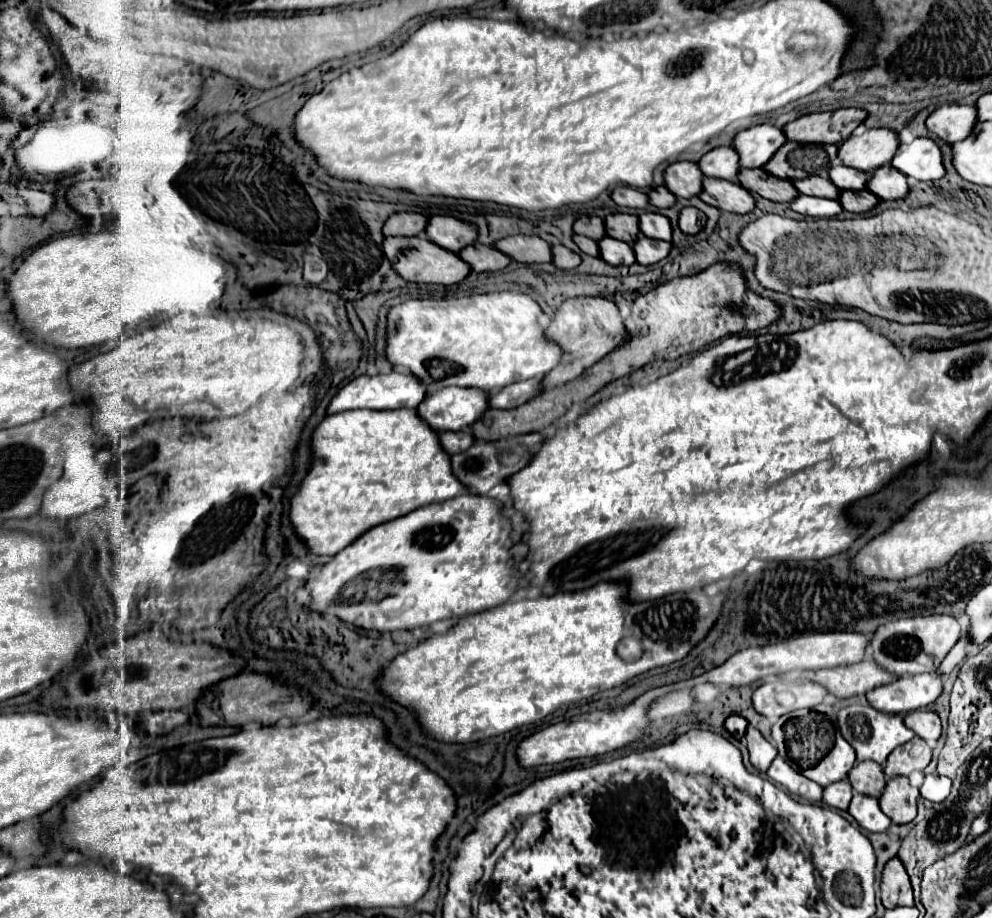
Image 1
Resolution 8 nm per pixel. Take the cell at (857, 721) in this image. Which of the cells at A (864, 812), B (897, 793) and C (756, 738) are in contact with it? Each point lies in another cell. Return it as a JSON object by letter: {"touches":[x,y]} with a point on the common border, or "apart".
{"A":"apart","B":"apart","C":"apart"}

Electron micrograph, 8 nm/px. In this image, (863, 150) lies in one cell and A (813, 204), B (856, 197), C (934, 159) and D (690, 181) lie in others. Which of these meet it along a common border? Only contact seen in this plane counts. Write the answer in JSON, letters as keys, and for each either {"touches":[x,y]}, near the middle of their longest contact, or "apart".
{"A":"apart","B":"apart","C":{"touches":[895,154]},"D":"apart"}

